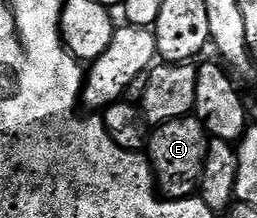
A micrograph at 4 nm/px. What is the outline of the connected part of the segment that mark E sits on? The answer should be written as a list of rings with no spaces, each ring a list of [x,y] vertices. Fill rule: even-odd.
[[[194,114],[165,121],[152,130],[145,154],[151,160],[151,169],[155,173],[158,190],[166,198],[190,199],[198,192],[199,182],[203,179],[208,142],[208,133]]]

